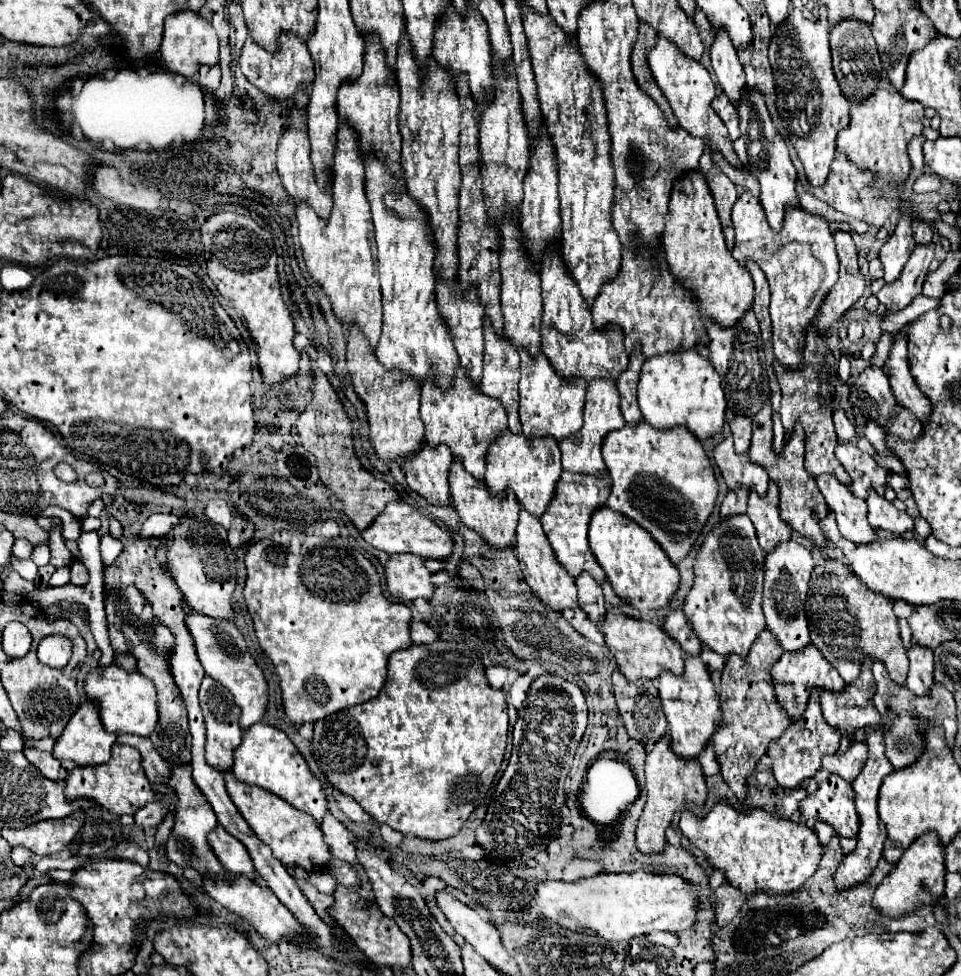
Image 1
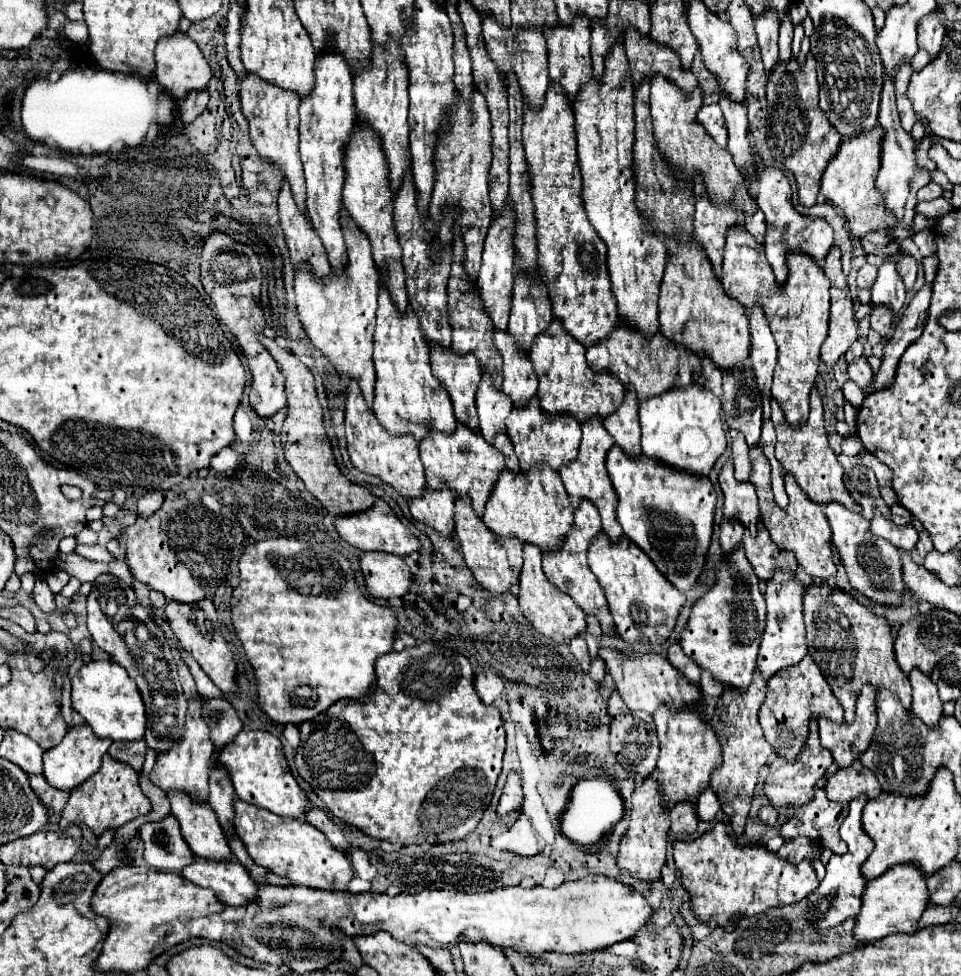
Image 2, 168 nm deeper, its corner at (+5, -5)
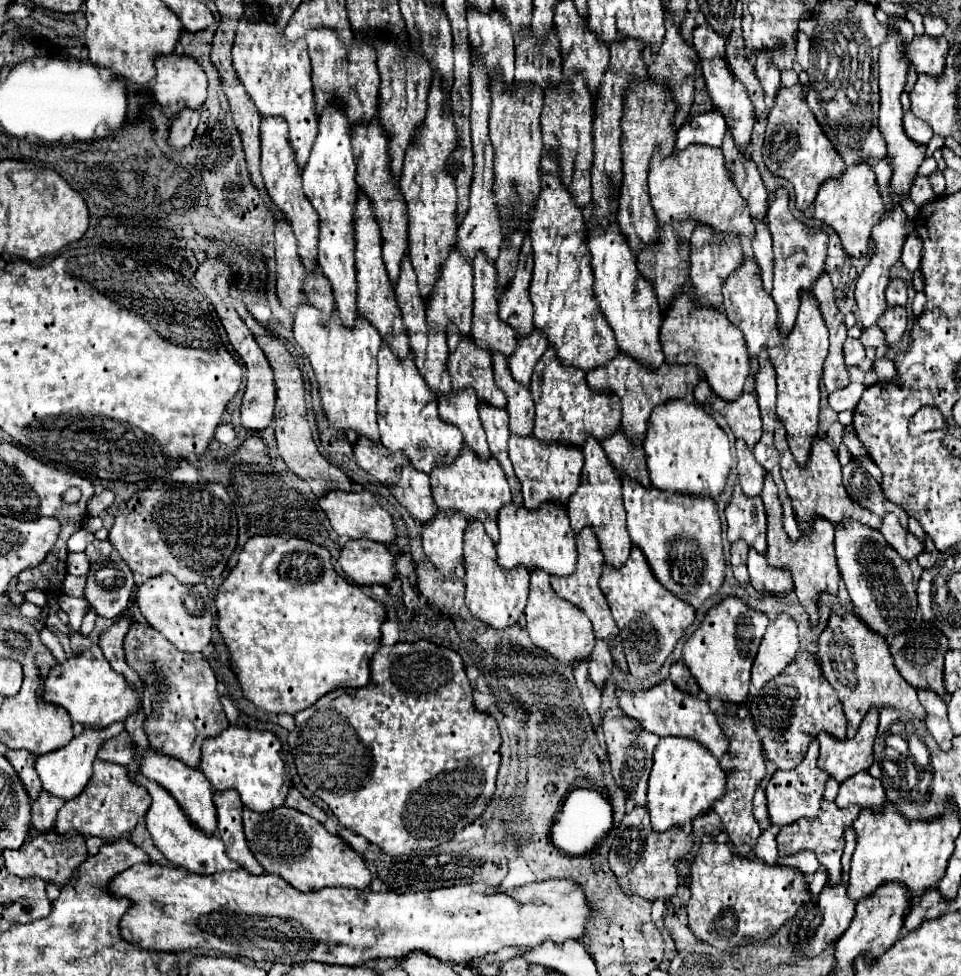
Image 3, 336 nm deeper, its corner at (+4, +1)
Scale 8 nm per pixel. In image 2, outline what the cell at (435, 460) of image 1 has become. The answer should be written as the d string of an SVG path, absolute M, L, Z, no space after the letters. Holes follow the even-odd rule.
M425 490L421 498L413 502L409 500L411 516L417 522L435 528L443 538L451 538L455 526L453 522L455 500L457 494L453 494L453 490Z

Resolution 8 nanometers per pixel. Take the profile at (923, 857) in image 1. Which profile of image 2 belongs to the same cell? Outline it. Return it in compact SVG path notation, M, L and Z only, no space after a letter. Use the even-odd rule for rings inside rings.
M913 864L893 866L881 878L869 880L865 886L865 894L861 896L861 912L857 914L853 938L857 942L873 942L885 938L889 934L905 932L913 934L917 930L917 922L927 908L927 880Z

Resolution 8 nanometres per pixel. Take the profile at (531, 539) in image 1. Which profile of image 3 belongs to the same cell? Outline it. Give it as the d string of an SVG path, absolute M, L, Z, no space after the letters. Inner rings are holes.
M532 570L530 572L530 594L526 604L526 628L532 638L532 644L540 650L546 650L554 658L562 662L574 662L590 658L590 652L596 644L594 630L590 628L588 616L578 610L574 604L562 600L550 586L550 576L544 570Z

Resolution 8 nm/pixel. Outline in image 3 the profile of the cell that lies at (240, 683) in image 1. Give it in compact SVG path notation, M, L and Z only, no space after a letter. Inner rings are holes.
M162 574L142 582L136 590L136 604L146 620L166 636L176 648L184 652L204 652L212 642L212 602L208 596L208 588L204 584L186 586L180 584L174 576Z

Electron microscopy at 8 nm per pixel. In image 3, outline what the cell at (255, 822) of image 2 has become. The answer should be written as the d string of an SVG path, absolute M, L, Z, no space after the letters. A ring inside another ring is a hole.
M282 806L270 812L254 812L244 808L244 832L248 846L266 872L284 878L288 884L302 892L344 886L364 890L372 882L366 862L338 836L332 836L318 820Z

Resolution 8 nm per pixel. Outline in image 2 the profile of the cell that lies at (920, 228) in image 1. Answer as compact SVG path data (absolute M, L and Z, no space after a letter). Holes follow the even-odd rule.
M901 258L899 264L897 264L901 276L903 276L903 282L905 282L905 288L911 290L913 284L915 284L915 276L917 276L917 262L913 258Z

